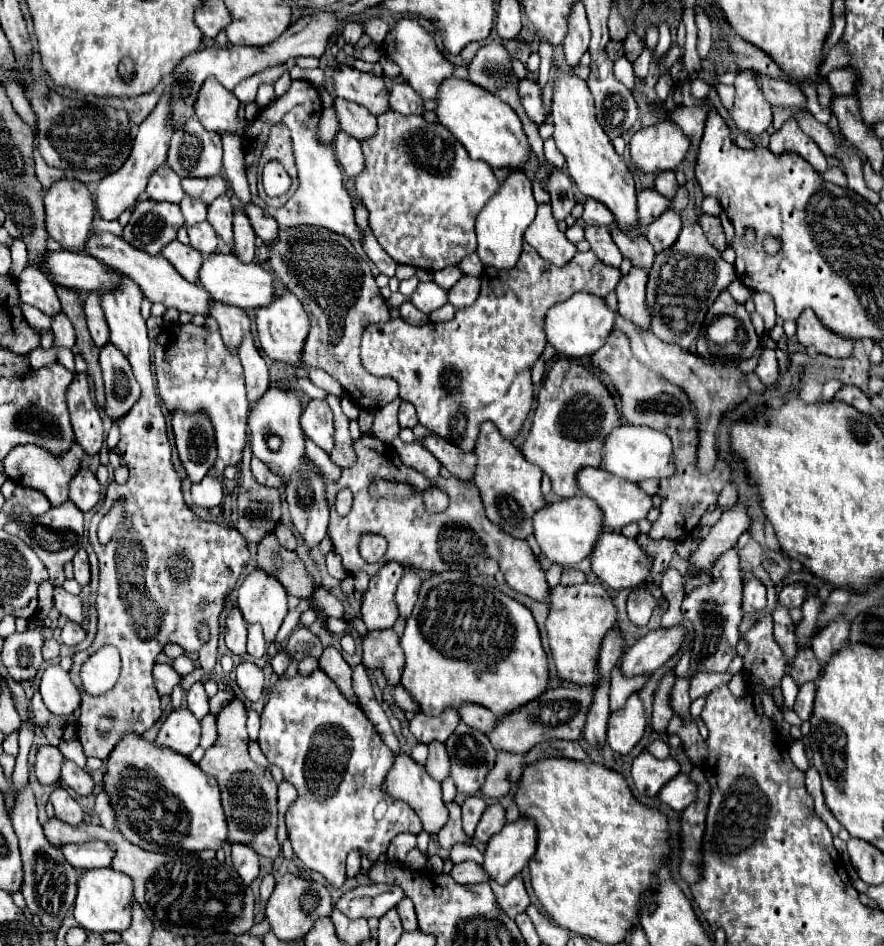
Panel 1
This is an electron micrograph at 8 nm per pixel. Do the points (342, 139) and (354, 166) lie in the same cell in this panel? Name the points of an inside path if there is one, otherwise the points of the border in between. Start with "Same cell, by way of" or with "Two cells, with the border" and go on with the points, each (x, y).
Same cell, by way of (345, 154)

